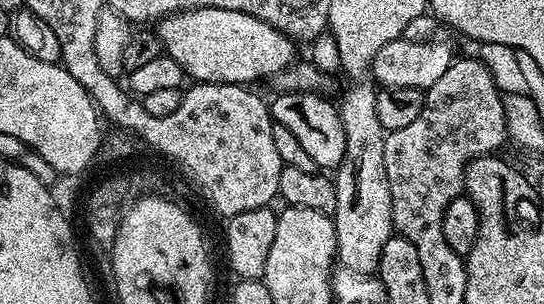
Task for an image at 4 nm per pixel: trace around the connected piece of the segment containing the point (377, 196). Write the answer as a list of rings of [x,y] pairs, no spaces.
[[[374,82],[351,83],[343,100],[338,100],[341,125],[345,125],[345,157],[334,168],[337,207],[334,213],[337,233],[337,259],[353,273],[375,275],[379,270],[381,249],[393,234],[389,177],[385,177],[385,132],[377,117]]]

